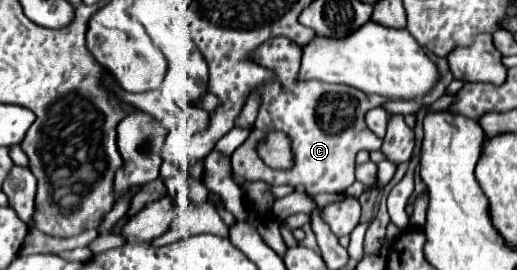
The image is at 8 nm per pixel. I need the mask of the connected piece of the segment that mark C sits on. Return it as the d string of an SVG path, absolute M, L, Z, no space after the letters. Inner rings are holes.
M272 38L264 42L254 56L256 62L268 66L276 72L274 80L258 86L262 94L262 106L252 132L244 144L240 144L232 154L232 170L240 180L264 180L268 184L290 184L294 188L306 190L308 194L338 192L344 194L348 186L354 184L354 158L360 150L380 150L382 138L372 134L364 124L364 114L388 102L388 98L360 94L352 86L328 86L318 80L298 82L296 74L300 68L300 46L288 38ZM270 132L284 132L292 142L294 166L290 170L270 170L260 154L258 144Z

